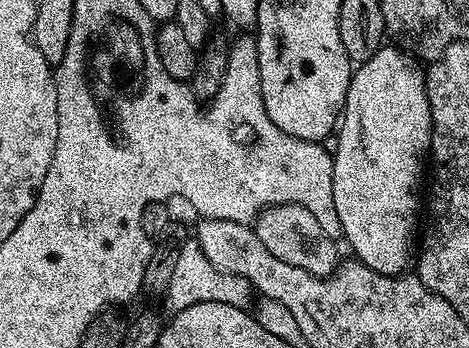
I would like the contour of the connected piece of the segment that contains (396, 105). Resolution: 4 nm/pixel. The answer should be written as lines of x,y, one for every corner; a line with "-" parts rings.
381,47
376,54
371,55
370,59
355,66
354,72
352,74
352,78
350,79
350,87
346,91
346,99
344,100
344,112
338,122
338,149
336,153
332,154
332,190
334,191
334,211
338,215
338,223
342,223
342,237
343,240
348,240
348,245
352,248
351,256
355,258
355,260
361,261
366,267
370,267
370,271
378,271
382,275
386,275
387,277
398,277
401,276
405,272
404,269
409,268
410,258
414,253
414,245
412,249
411,241
412,241
412,232
417,232
418,229
418,221
416,225
416,212
421,212
422,209
422,189
420,193
420,180
423,179
424,173
426,177
426,158
429,156
431,147
432,147
432,116
430,115
430,103
428,102
428,96
426,95
426,83
424,82
426,73
422,68
421,62
417,60
417,58
413,57
410,53
405,53
403,49
399,47

